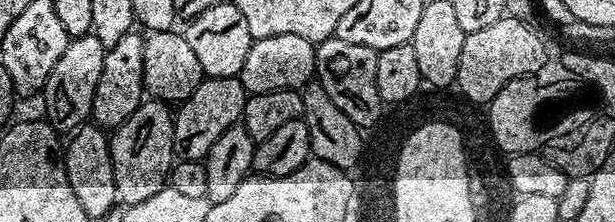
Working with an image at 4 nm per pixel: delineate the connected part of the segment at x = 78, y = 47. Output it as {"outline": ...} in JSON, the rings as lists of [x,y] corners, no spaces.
{"outline":[[[92,32],[70,38],[63,56],[59,56],[51,76],[47,76],[43,97],[45,97],[45,114],[50,126],[58,132],[76,132],[90,121],[95,100],[95,88],[99,76],[103,73],[103,60],[107,47]]]}

